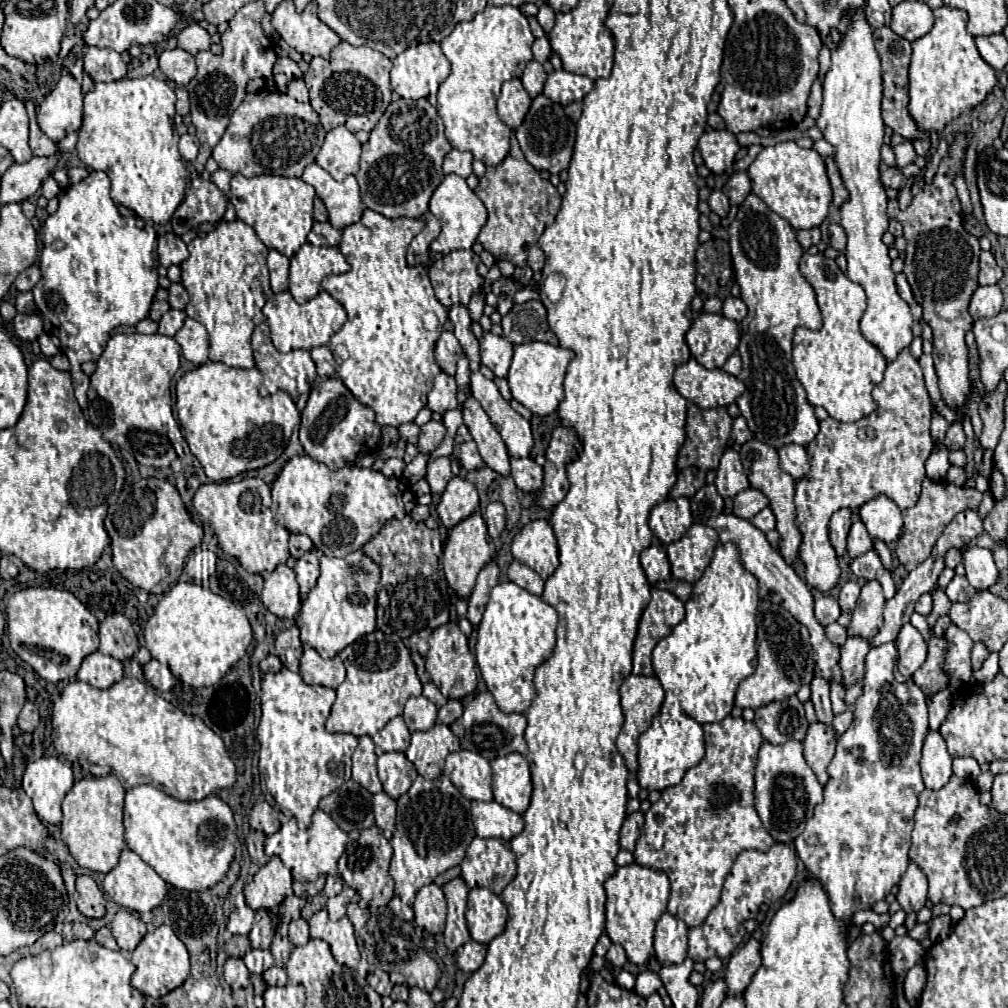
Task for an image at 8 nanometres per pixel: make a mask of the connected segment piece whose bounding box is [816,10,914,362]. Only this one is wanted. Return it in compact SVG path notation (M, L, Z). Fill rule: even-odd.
M864 10L856 12L856 16L852 18L852 26L844 38L840 34L832 36L842 46L838 46L838 50L832 50L832 68L828 70L824 80L824 102L816 126L822 130L824 140L834 146L834 160L840 168L844 186L850 192L850 200L840 210L840 226L848 234L846 274L852 282L858 282L868 296L868 308L860 320L860 332L882 352L886 362L892 362L904 348L910 346L914 318L908 304L896 292L894 272L890 268L892 260L888 256L888 248L882 242L882 234L888 230L888 198L878 180L880 146L884 138L884 122L880 116L880 58L876 54L872 28L864 18Z

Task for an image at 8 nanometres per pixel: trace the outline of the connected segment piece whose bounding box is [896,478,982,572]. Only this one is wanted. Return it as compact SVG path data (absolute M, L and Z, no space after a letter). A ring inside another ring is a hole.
M924 478L922 480L922 494L920 494L920 500L916 502L916 506L912 508L906 508L902 512L904 516L904 536L898 540L898 546L896 546L896 556L900 560L900 564L906 568L906 572L914 570L918 564L922 564L932 548L936 546L936 540L940 538L940 534L944 532L944 528L950 524L950 520L964 512L964 510L978 510L982 502L982 494L976 490L976 488L970 488L970 486L954 486L946 480L930 480L930 478Z

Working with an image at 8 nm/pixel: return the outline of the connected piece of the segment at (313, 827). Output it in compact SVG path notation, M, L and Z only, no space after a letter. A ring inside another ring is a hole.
M316 810L312 816L312 824L310 824L308 832L300 830L296 826L296 820L292 818L276 834L266 838L264 848L266 848L266 856L278 856L292 870L294 880L312 882L322 874L336 874L338 858L344 854L348 842L350 842L348 834L344 830L340 830L332 822L332 818L328 818L328 814L324 814L322 810Z

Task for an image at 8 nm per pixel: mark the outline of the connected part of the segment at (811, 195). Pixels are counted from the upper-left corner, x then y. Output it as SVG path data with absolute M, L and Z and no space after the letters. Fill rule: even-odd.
M792 140L766 146L750 164L748 176L752 180L752 192L760 196L770 210L788 220L794 230L820 226L826 218L832 202L832 190L826 176L826 164L816 150L800 148Z

